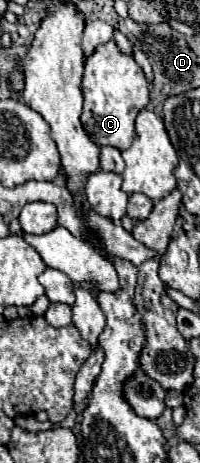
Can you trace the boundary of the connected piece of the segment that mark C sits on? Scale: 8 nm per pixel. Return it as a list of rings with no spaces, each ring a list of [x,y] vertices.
[[[111,41],[97,47],[95,53],[85,59],[83,99],[81,123],[87,135],[99,147],[109,145],[125,151],[135,137],[135,117],[149,103],[149,83],[135,59],[121,53],[115,41]]]

